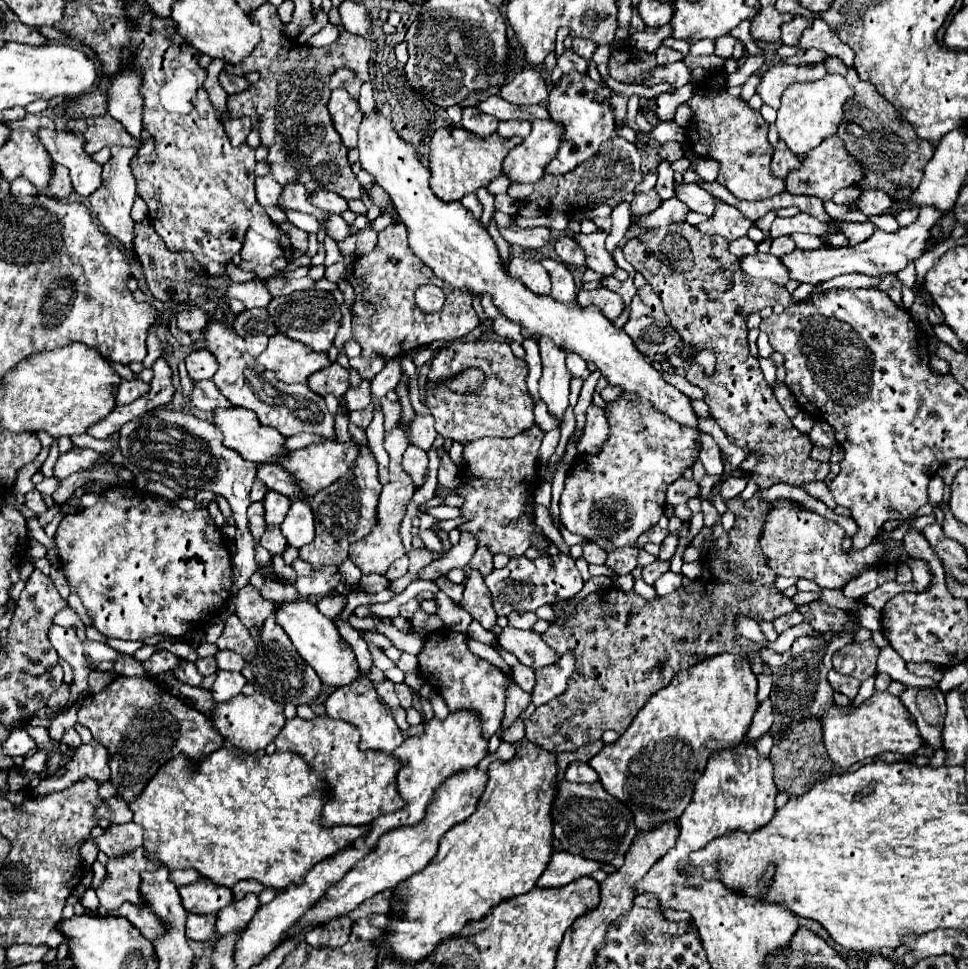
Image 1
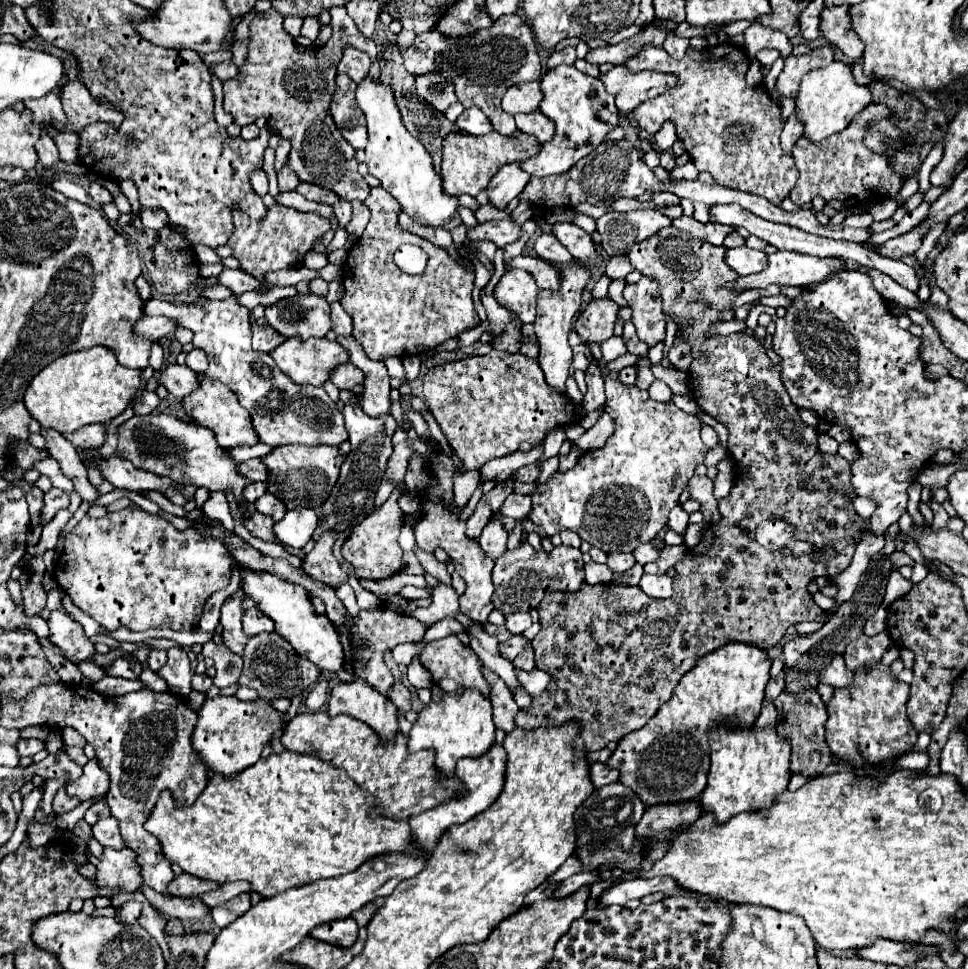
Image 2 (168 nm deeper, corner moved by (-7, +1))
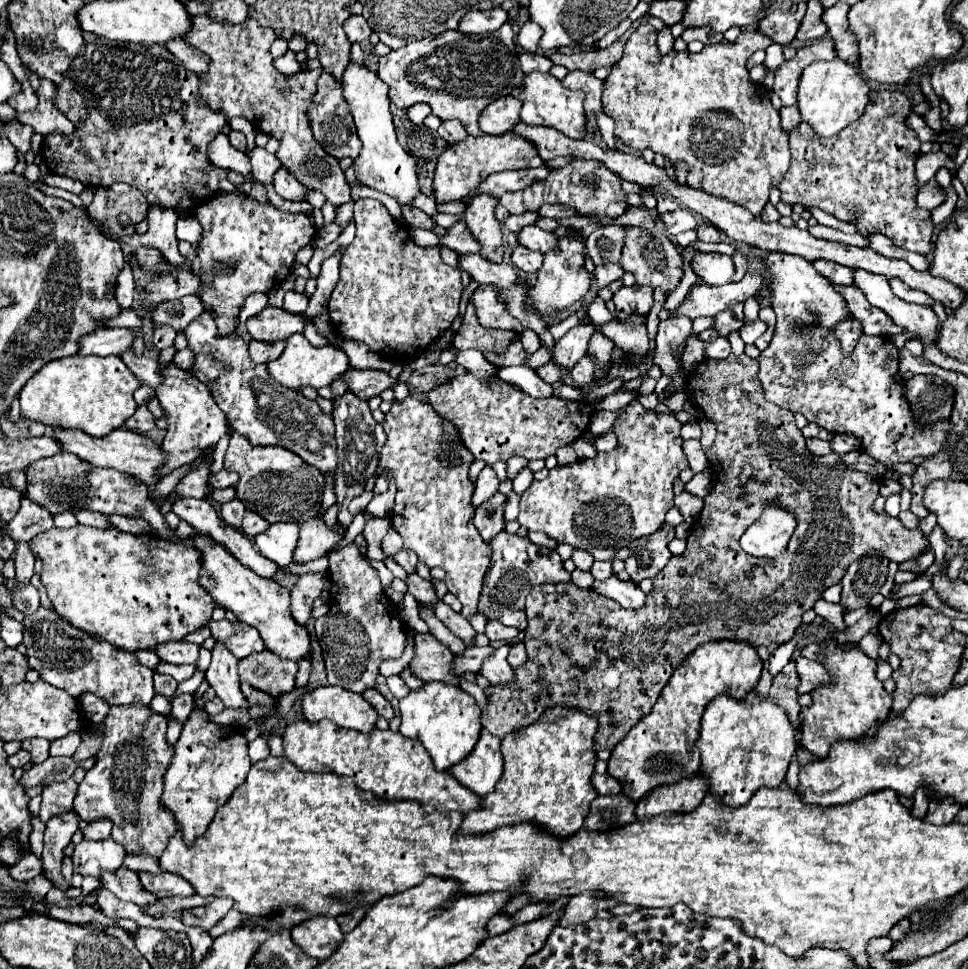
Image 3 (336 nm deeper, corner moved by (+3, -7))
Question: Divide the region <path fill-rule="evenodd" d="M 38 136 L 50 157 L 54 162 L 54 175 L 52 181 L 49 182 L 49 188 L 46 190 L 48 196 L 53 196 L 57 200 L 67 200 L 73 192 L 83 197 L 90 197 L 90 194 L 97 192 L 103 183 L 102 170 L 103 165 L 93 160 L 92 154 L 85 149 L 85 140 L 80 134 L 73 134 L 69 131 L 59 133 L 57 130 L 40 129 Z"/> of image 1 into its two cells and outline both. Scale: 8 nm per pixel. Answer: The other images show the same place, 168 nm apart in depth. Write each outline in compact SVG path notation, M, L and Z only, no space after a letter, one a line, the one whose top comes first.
M40 129L38 136L54 164L68 169L77 194L90 197L101 188L103 165L94 161L92 154L85 149L83 136L47 129Z
M53 164L53 170L55 172L52 181L49 182L49 188L45 193L57 198L57 200L67 200L67 197L71 197L75 192L70 173L67 168L62 168L57 164Z

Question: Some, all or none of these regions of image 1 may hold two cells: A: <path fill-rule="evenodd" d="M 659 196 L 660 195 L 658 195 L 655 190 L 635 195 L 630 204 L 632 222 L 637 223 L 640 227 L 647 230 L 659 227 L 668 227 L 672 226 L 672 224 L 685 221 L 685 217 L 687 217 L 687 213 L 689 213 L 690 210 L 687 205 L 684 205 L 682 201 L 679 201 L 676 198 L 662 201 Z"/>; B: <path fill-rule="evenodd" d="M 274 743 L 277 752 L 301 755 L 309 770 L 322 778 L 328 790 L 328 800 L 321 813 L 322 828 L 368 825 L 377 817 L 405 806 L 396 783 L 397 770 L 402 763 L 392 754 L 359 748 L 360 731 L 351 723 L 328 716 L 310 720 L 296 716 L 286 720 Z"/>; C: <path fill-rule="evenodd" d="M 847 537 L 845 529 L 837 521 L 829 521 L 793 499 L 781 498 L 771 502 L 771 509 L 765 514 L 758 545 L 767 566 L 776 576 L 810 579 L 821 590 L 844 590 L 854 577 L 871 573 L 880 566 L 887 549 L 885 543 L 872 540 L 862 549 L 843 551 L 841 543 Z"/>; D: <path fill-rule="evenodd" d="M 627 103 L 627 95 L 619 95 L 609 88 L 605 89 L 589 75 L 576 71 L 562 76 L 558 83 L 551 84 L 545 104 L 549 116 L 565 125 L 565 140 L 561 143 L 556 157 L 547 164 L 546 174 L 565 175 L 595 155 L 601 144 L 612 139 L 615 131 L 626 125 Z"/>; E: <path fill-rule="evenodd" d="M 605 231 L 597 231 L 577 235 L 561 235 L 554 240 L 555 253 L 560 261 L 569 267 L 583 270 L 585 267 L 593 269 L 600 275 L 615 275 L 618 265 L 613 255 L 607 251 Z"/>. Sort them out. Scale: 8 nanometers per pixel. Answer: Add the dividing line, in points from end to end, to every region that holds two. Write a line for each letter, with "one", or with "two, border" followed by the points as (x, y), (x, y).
A: two, border (662, 201), (659, 206), (647, 215), (643, 215), (637, 222)
B: one
C: one
D: two, border (610, 91), (609, 106), (612, 109), (613, 128), (615, 130)
E: two, border (573, 236), (584, 252), (585, 266)

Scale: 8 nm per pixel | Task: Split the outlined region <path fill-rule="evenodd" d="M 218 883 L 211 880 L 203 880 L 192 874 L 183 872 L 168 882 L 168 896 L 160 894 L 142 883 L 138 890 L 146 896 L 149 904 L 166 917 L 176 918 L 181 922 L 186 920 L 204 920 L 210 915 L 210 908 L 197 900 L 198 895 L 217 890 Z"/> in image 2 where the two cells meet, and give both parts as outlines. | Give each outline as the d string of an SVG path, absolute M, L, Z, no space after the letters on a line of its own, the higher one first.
M183 872L179 876L174 875L174 878L168 882L167 892L169 895L181 896L187 899L217 890L218 887L218 883L214 881L203 880Z
M144 883L139 886L138 890L146 896L146 900L154 909L166 917L176 918L187 923L186 920L198 920L198 918L200 918L200 922L210 915L210 908L197 900L197 897L186 899L175 895L164 896Z

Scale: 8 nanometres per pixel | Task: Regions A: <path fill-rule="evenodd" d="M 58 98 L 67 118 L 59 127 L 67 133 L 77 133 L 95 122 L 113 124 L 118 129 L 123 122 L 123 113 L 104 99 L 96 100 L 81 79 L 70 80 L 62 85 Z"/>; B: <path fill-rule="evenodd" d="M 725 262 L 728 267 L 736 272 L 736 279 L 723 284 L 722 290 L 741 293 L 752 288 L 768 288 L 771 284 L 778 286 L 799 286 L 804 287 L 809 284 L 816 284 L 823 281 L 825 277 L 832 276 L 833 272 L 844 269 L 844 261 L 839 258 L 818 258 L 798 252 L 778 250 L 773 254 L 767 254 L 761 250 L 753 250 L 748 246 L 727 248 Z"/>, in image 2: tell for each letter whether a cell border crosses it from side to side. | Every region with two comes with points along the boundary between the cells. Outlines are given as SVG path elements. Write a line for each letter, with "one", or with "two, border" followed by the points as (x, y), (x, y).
A: one
B: two, border (767, 255), (766, 263), (759, 271), (737, 277)

